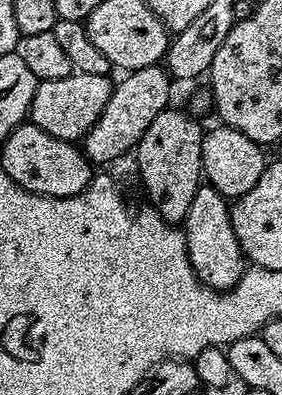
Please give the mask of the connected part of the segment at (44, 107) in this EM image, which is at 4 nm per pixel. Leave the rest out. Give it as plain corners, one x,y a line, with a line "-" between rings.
72,71
65,79
40,81
33,95
29,114
30,124
41,127
41,131
62,141
78,142
87,136
93,123
99,121
105,103
109,103
113,88
111,80
108,75
85,75

